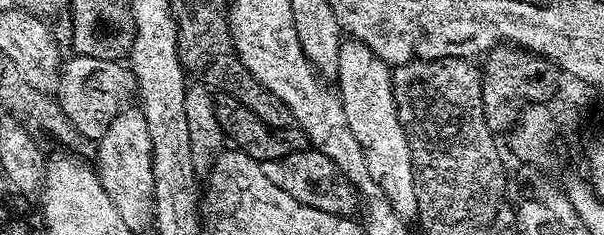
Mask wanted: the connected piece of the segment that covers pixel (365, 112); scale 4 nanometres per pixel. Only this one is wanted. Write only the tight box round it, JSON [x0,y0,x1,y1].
[336,39,418,218]

